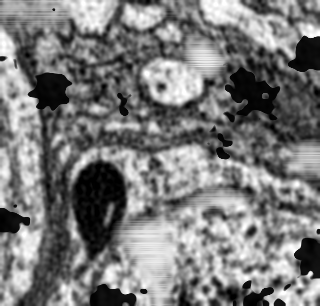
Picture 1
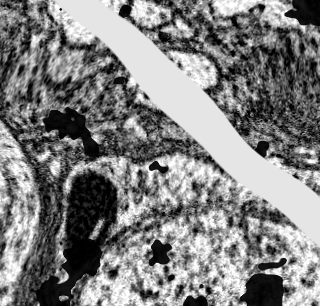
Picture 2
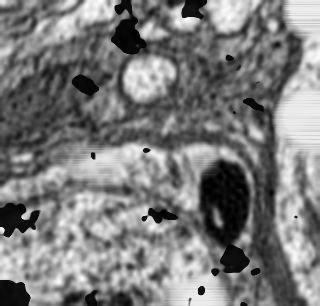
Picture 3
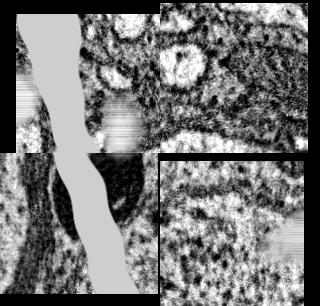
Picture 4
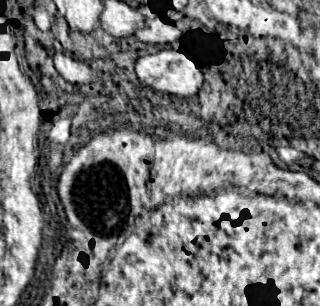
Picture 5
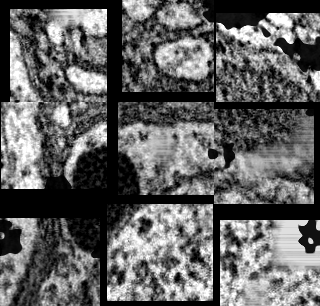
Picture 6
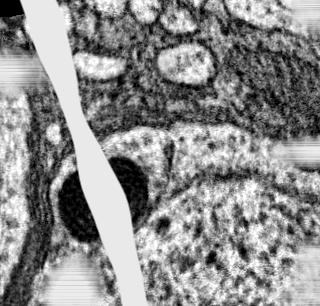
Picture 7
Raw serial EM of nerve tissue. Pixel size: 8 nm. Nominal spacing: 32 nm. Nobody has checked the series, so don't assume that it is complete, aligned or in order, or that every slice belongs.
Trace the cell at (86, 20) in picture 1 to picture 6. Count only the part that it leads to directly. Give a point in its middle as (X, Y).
(93, 15)

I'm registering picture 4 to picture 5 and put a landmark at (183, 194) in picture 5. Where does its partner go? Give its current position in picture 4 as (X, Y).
(189, 188)

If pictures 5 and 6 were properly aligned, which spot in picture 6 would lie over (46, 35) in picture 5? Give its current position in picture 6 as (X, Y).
(59, 48)

